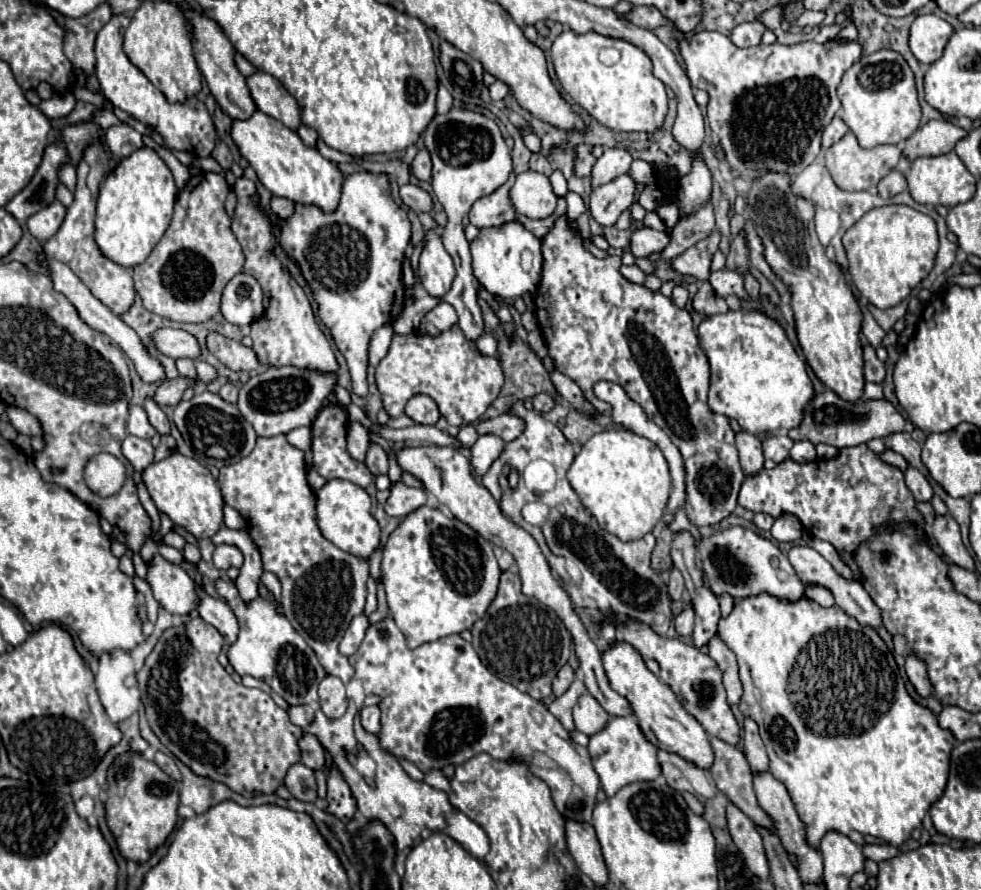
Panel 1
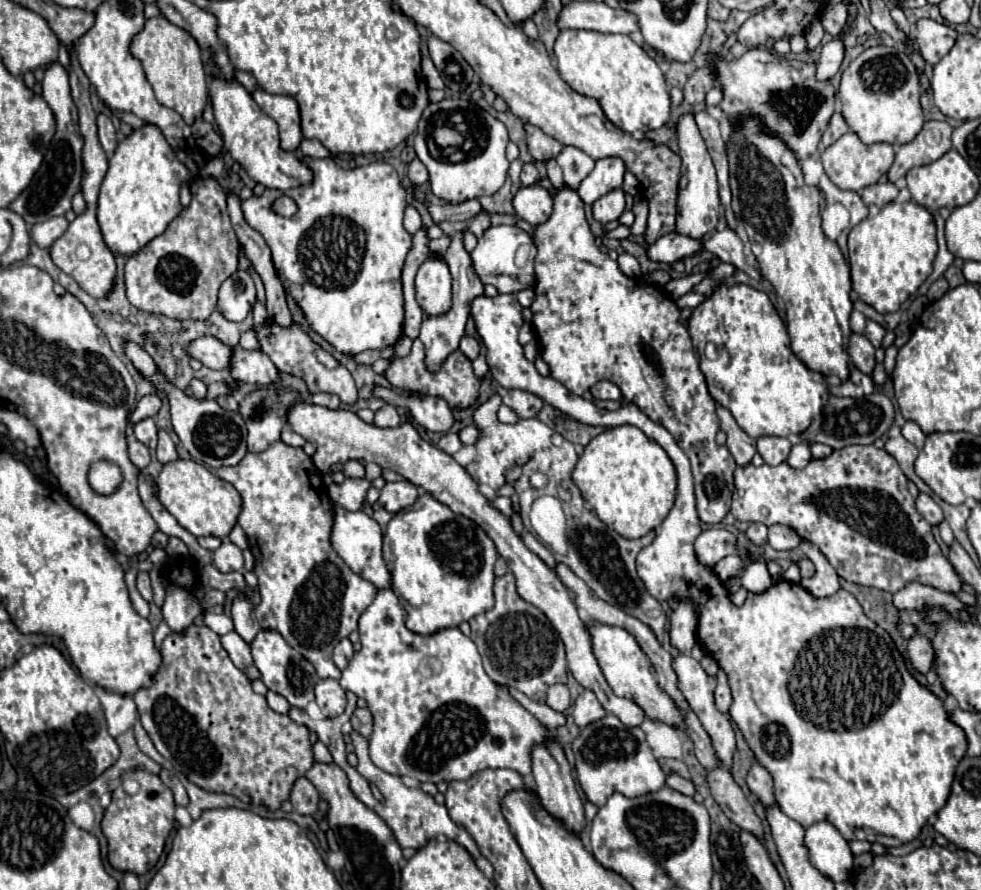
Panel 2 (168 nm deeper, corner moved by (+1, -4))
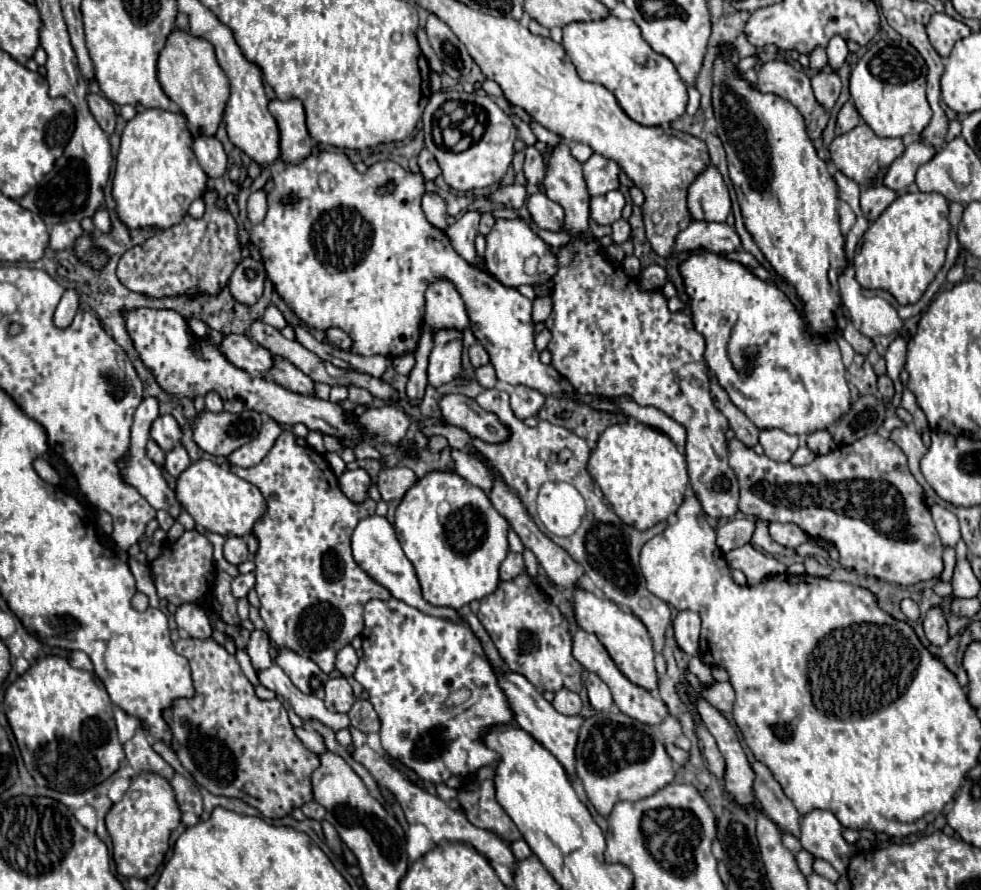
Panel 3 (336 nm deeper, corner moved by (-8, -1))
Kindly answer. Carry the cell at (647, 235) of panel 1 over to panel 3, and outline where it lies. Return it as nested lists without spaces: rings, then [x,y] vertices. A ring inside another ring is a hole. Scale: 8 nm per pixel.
[[[693,220],[679,236],[675,238],[675,250],[677,252],[733,252],[739,248],[739,236],[733,228],[729,228],[725,222],[697,222]]]

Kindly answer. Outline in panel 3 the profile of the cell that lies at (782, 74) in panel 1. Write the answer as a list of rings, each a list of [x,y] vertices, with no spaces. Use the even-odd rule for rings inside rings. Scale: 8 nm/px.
[[[769,60],[769,62],[763,62],[759,72],[757,72],[757,82],[753,84],[759,92],[771,92],[771,94],[779,94],[783,100],[787,100],[789,104],[793,104],[799,114],[803,116],[805,120],[805,128],[809,132],[809,138],[811,140],[819,140],[827,122],[829,122],[829,112],[817,102],[815,94],[813,94],[813,88],[811,88],[811,80],[809,76],[803,72],[803,70],[797,70],[793,68],[791,64],[783,62],[783,60]]]

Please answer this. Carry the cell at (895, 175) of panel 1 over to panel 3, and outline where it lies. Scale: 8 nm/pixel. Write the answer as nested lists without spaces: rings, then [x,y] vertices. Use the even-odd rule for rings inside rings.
[[[877,184],[877,186],[871,186],[869,190],[865,190],[861,194],[861,208],[863,208],[863,214],[873,222],[875,218],[879,218],[879,214],[897,198],[897,192],[883,186],[883,184]]]

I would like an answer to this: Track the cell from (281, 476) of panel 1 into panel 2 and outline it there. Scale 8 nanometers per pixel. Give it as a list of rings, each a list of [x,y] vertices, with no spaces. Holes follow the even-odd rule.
[[[276,441],[258,455],[248,453],[238,465],[216,469],[216,475],[224,481],[230,481],[244,499],[238,523],[248,535],[248,543],[256,559],[254,573],[258,577],[260,605],[254,615],[258,625],[264,631],[278,631],[292,649],[296,649],[314,665],[322,679],[338,679],[340,669],[332,661],[332,651],[344,637],[356,631],[358,617],[374,601],[376,587],[350,571],[350,567],[332,549],[330,531],[334,525],[334,505],[328,497],[322,473],[302,451],[302,447],[290,447],[282,441]]]

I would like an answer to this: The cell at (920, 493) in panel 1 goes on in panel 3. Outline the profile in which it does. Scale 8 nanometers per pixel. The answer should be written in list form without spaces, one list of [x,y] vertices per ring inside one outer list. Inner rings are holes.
[[[933,504],[929,510],[931,510],[931,516],[933,516],[933,522],[937,524],[937,532],[943,540],[943,544],[945,546],[955,546],[957,540],[961,538],[957,516],[951,510],[947,510],[939,504]]]

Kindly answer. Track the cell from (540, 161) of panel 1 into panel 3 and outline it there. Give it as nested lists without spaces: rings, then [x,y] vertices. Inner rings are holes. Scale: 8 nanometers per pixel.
[[[533,146],[527,148],[523,172],[525,172],[525,178],[527,178],[529,184],[541,184],[541,180],[545,178],[545,164],[543,164],[543,158],[541,158],[539,150],[533,148]]]

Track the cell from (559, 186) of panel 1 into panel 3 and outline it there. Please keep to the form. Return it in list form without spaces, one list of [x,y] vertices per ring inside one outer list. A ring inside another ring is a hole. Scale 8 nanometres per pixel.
[[[517,116],[513,118],[513,122],[515,122],[515,124],[517,124],[517,128],[519,128],[519,138],[521,138],[521,140],[523,140],[527,146],[531,146],[531,144],[535,146],[537,138],[531,134],[531,130],[529,130],[529,124],[527,124],[527,122],[523,122],[523,120],[519,120]]]

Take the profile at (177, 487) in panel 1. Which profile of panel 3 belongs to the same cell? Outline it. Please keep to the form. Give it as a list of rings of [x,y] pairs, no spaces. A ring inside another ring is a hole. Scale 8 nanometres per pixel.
[[[197,460],[189,464],[175,480],[175,496],[183,510],[193,516],[199,528],[217,532],[225,538],[251,534],[255,520],[265,512],[265,498],[257,486],[235,476],[227,468],[217,466],[211,460]]]

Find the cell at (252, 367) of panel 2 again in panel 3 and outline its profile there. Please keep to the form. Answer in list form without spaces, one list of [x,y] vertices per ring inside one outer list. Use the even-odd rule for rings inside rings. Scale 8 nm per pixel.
[[[275,356],[275,368],[265,374],[265,378],[277,382],[279,386],[299,392],[299,394],[313,394],[313,380],[305,376],[301,370],[297,370],[289,360],[283,360],[281,356]]]

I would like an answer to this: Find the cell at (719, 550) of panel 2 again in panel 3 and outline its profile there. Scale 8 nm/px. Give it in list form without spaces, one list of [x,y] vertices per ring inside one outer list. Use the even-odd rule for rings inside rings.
[[[731,520],[717,528],[717,546],[723,554],[731,552],[737,546],[743,546],[751,540],[755,524],[751,520]]]

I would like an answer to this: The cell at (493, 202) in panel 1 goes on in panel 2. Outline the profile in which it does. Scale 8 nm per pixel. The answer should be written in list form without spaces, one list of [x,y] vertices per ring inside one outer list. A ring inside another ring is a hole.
[[[482,211],[482,213],[478,213],[478,215],[472,219],[472,223],[470,223],[468,229],[470,229],[476,237],[480,237],[488,227],[490,227],[490,217],[488,217],[488,213]]]

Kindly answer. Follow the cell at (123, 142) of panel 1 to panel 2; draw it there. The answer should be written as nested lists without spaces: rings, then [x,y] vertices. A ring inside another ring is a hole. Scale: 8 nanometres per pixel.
[[[98,113],[96,115],[96,125],[98,125],[98,139],[100,139],[100,145],[102,149],[106,151],[106,155],[110,157],[114,153],[114,147],[118,145],[118,135],[116,135],[116,129],[110,121],[110,117],[106,113]]]

